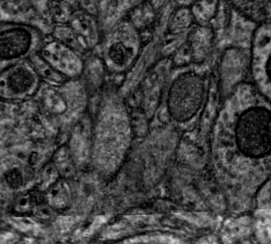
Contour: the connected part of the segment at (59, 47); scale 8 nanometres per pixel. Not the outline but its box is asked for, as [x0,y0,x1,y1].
[38,37,84,79]

